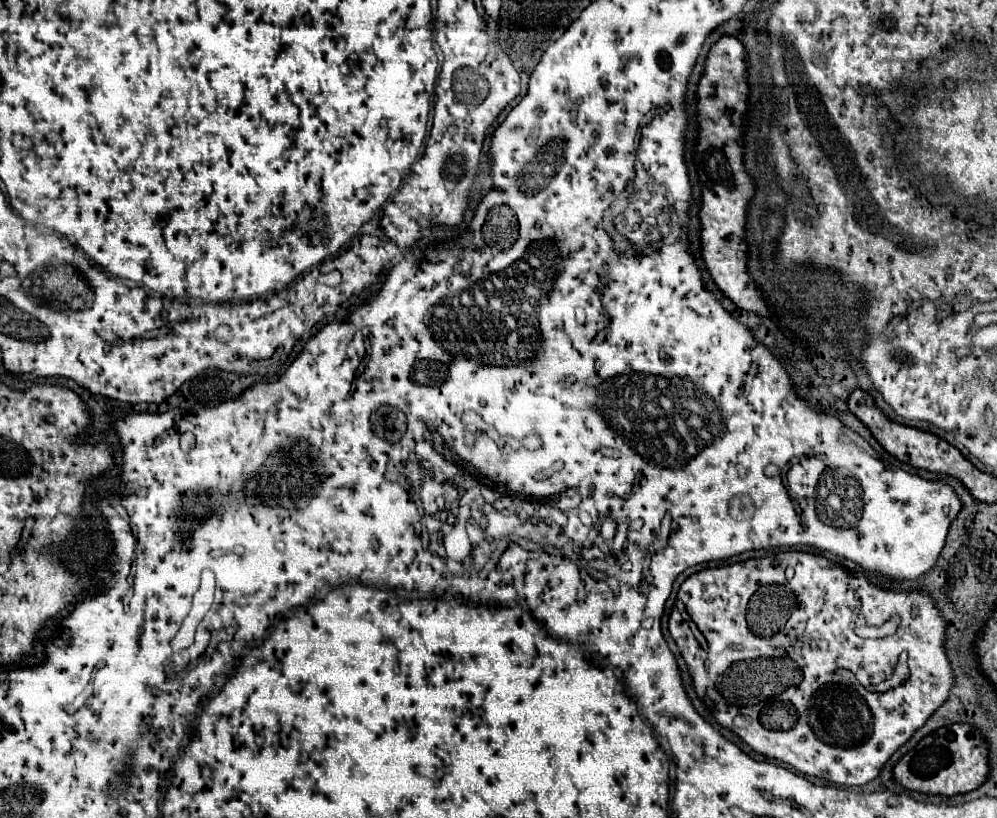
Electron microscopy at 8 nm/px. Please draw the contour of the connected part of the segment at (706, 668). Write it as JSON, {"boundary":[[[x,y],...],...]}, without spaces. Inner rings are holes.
{"boundary":[[[786,551],[786,553],[778,553],[776,557],[764,557],[764,559],[748,559],[746,563],[734,563],[734,565],[724,565],[724,567],[714,567],[714,569],[704,569],[698,571],[694,575],[690,575],[678,589],[678,605],[672,609],[672,617],[670,617],[670,635],[676,641],[680,655],[688,667],[688,673],[692,677],[694,689],[698,693],[700,699],[704,699],[706,695],[710,697],[712,703],[712,715],[714,719],[734,731],[746,745],[750,745],[756,753],[788,763],[790,767],[798,769],[804,775],[812,775],[812,777],[820,777],[826,779],[830,783],[836,783],[840,787],[854,787],[854,785],[864,785],[868,781],[872,781],[878,777],[882,765],[888,761],[888,757],[900,747],[904,745],[912,733],[916,729],[920,729],[926,719],[946,701],[950,687],[954,685],[952,681],[952,671],[950,671],[950,663],[944,651],[944,629],[946,623],[942,621],[938,609],[934,607],[932,599],[926,593],[920,591],[884,591],[874,587],[872,583],[868,583],[866,577],[854,577],[852,573],[844,571],[842,567],[838,567],[836,563],[812,555],[812,553],[800,553],[800,551]],[[792,565],[796,569],[794,579],[786,581],[784,579],[784,567]],[[892,615],[900,617],[900,625],[896,629],[894,635],[888,637],[878,637],[878,639],[870,639],[870,637],[860,637],[858,635],[858,627],[880,627],[884,625]],[[902,651],[908,653],[908,668],[910,677],[906,681],[902,681],[898,687],[884,691],[884,693],[870,693],[866,691],[868,685],[876,685],[884,679],[888,679],[888,675],[892,675],[894,665],[899,661]]]}

